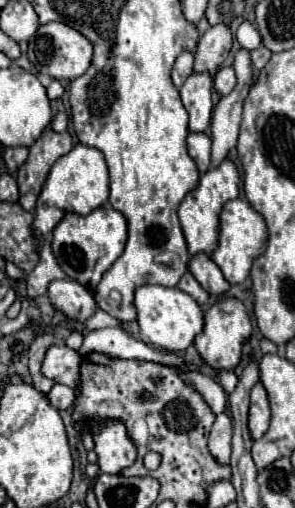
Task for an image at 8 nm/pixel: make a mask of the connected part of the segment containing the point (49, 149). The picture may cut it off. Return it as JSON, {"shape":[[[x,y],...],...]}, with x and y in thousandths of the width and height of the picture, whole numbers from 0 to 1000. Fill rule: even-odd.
{"shape":[[[180,254],[146,258],[146,266],[98,293],[92,317],[58,337],[64,360],[64,404],[85,415],[112,415],[125,388],[153,364],[153,352],[180,329],[180,321],[247,293],[241,266],[227,258],[193,262]]]}

